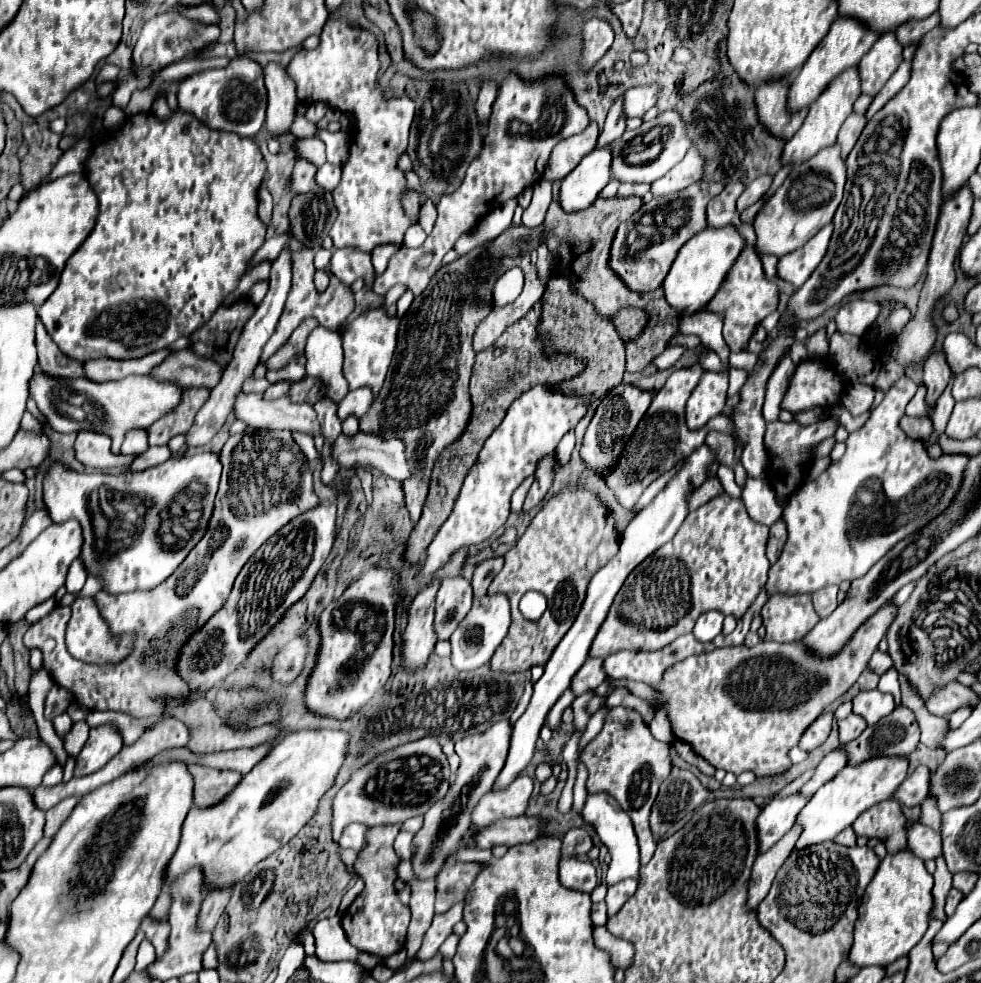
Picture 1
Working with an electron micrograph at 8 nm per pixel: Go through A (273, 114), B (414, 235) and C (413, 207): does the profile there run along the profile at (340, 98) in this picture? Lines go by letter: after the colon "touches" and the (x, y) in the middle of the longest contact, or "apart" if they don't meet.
A: touches (294, 83)
B: touches (406, 231)
C: touches (404, 209)

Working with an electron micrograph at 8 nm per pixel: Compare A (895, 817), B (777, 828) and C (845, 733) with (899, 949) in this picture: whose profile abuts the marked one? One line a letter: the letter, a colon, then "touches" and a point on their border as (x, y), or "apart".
A: touches (897, 851)
B: apart
C: apart

